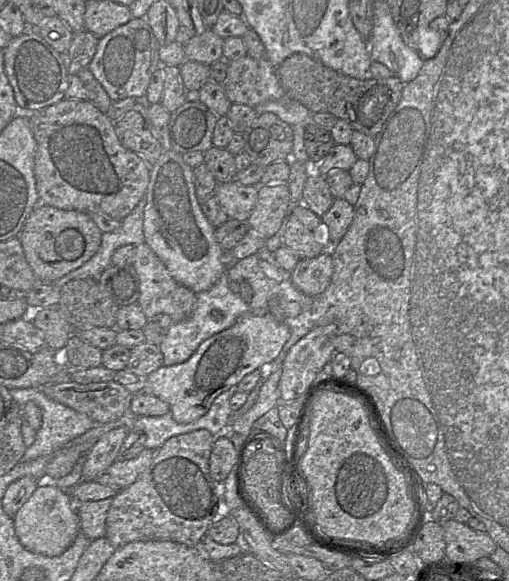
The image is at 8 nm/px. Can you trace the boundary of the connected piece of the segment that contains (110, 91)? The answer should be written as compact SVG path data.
M145 17L132 18L100 38L88 69L101 84L111 101L144 98L153 73L160 68L160 44Z

